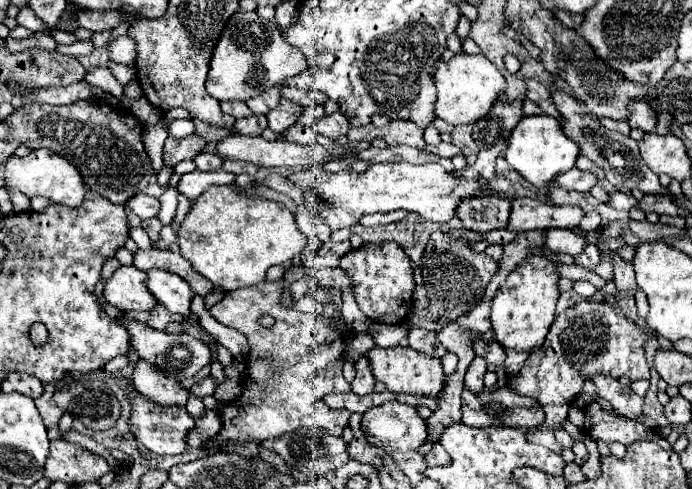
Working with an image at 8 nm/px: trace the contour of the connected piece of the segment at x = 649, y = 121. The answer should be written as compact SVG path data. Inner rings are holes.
M634 102L632 104L632 108L630 108L632 112L630 112L630 120L628 120L628 124L632 126L632 128L642 128L642 130L654 130L654 126L656 126L656 118L654 118L654 112L648 108L648 104L646 102Z

